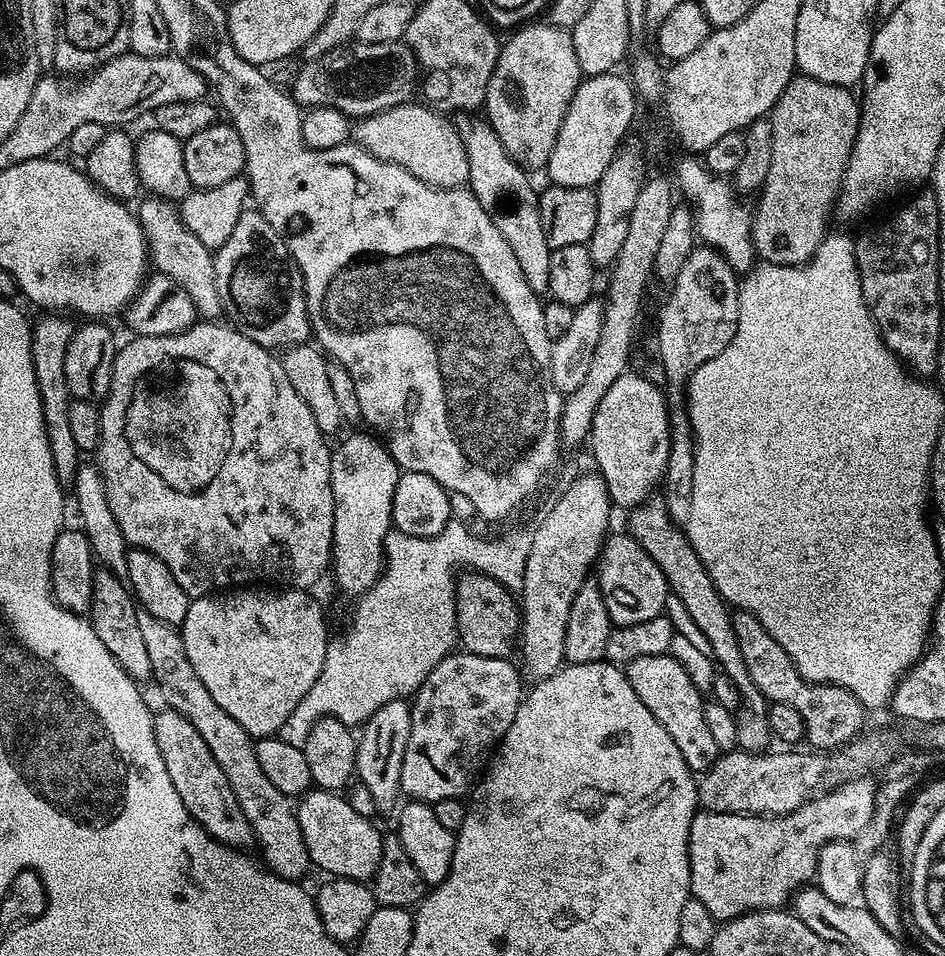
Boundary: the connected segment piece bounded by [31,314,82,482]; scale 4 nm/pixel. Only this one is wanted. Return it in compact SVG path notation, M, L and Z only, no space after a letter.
M44 314L41 320L31 325L32 357L34 358L34 378L38 382L38 394L42 398L42 418L50 442L50 454L54 458L54 470L61 482L76 479L76 469L82 463L82 453L74 446L74 437L70 435L70 412L68 405L73 399L67 388L65 375L66 350L70 346L74 324L64 320L60 314Z

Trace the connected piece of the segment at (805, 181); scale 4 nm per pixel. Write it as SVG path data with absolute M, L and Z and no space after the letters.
M797 75L787 84L786 90L779 96L772 111L768 115L769 128L771 130L771 156L770 169L766 174L763 186L759 189L757 198L758 204L753 207L751 213L751 242L753 253L763 262L776 265L798 265L804 264L813 256L818 246L827 235L826 226L829 214L832 214L834 203L836 202L839 189L843 183L845 168L849 162L849 154L852 153L857 136L857 127L860 125L859 99L853 95L854 92L846 87L834 86L832 83L818 82L817 79L810 79L808 76Z

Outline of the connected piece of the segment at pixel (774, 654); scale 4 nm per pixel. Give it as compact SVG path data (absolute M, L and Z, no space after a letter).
M732 612L734 634L738 634L738 650L742 650L742 662L746 662L746 670L750 670L750 678L754 678L754 686L764 695L764 699L773 704L794 706L798 714L802 714L804 735L807 743L816 750L840 750L843 744L848 744L860 732L864 724L866 709L850 690L833 684L809 684L798 674L794 662L790 662L790 654L774 642L774 638L754 618L754 614Z

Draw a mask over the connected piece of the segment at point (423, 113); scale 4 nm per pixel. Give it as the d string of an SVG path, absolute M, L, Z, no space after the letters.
M409 102L365 116L355 125L354 140L380 160L389 160L402 166L431 188L463 188L468 183L470 162L466 158L466 146L458 138L455 123L427 103Z

